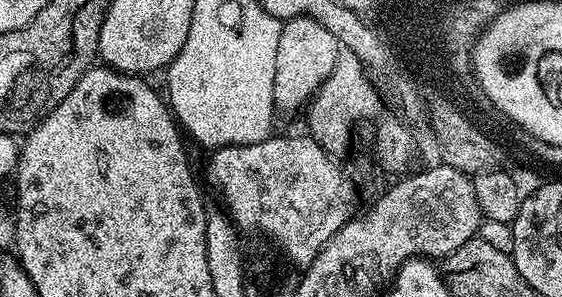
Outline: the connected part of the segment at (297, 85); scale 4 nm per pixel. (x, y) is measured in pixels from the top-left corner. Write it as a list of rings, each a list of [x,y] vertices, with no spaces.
[[[299,16],[281,23],[278,58],[274,62],[274,102],[281,113],[299,113],[308,104],[330,76],[341,47],[334,34],[322,26],[322,22],[309,16]]]

